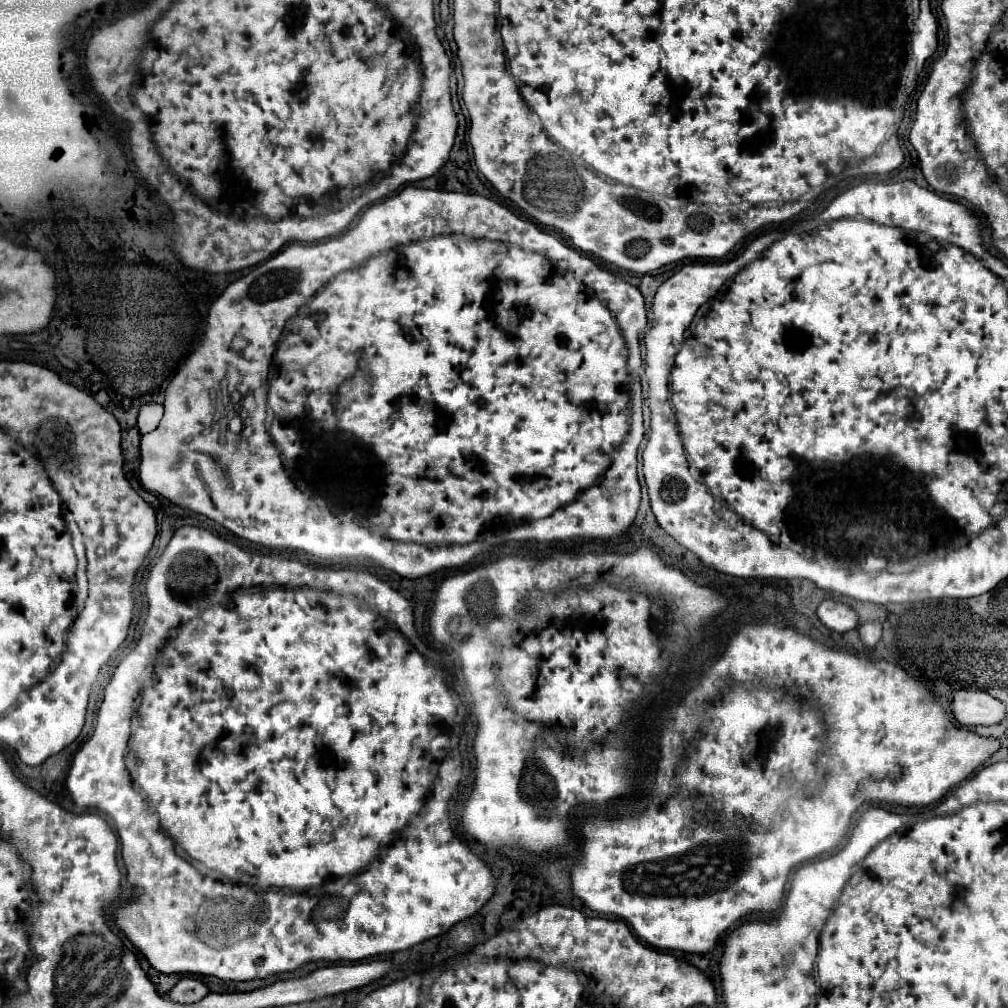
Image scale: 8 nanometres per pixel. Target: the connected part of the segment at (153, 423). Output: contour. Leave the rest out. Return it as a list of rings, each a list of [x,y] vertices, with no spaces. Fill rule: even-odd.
[[[155,402],[143,404],[143,408],[139,410],[139,422],[137,422],[139,424],[139,432],[141,434],[153,432],[159,426],[161,418],[163,418],[163,406],[161,404],[155,404]]]

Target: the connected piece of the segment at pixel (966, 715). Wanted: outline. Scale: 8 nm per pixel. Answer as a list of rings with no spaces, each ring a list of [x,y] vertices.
[[[955,690],[953,692],[953,716],[961,726],[997,724],[1005,718],[1005,706],[987,692]]]

